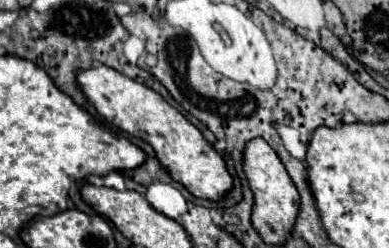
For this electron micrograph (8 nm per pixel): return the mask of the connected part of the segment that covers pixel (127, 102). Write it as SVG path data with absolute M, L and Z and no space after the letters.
M103 64L79 72L77 82L89 102L109 124L149 142L161 164L169 170L171 178L183 184L193 196L219 202L233 190L233 178L227 172L223 156L203 138L199 128L191 124L179 110L167 104L161 94Z

